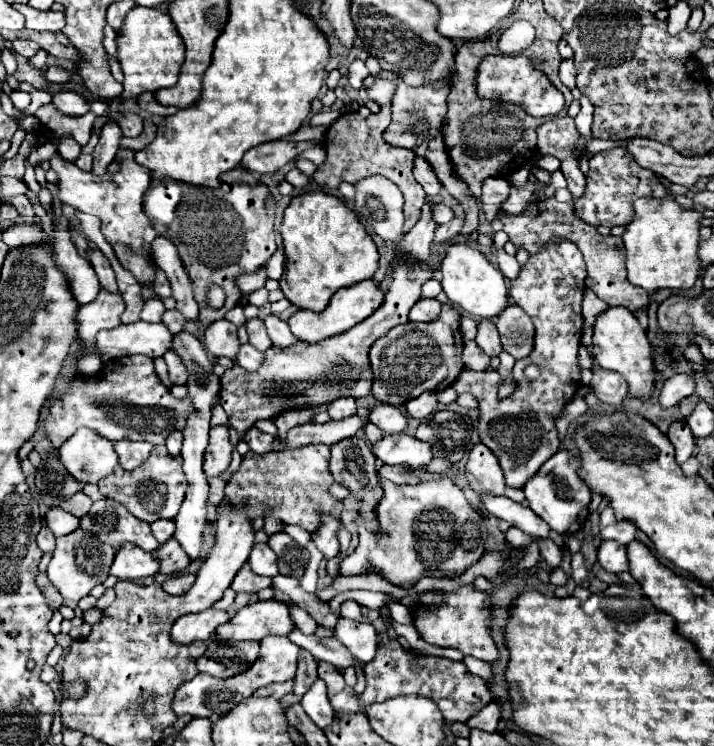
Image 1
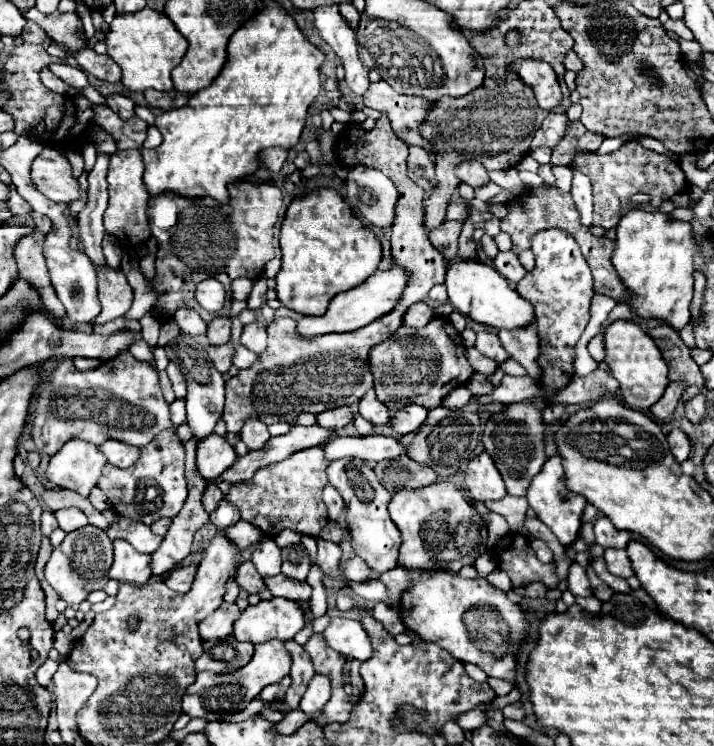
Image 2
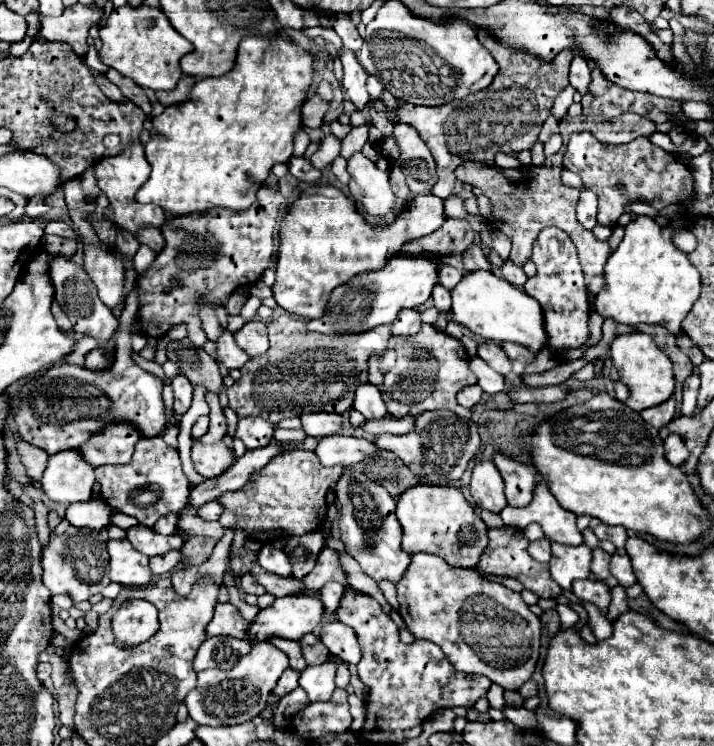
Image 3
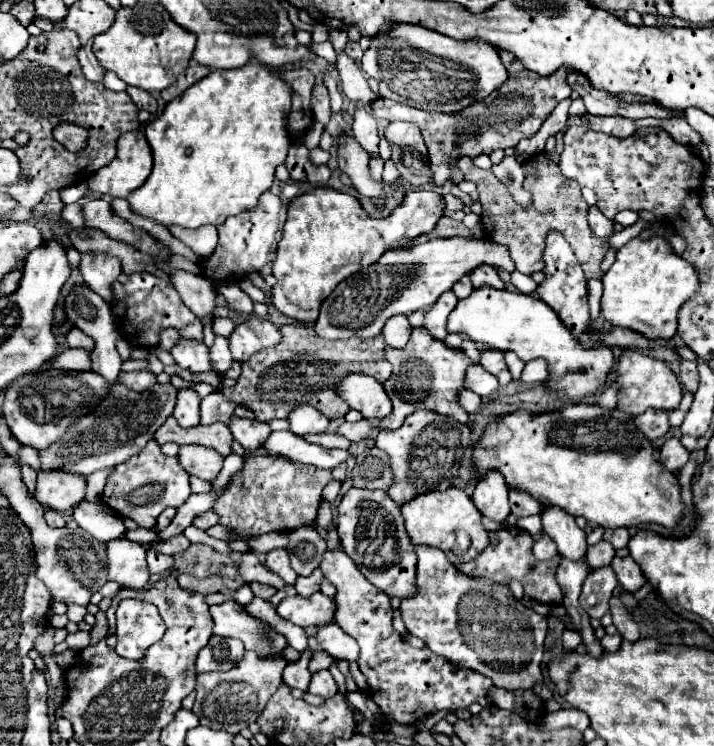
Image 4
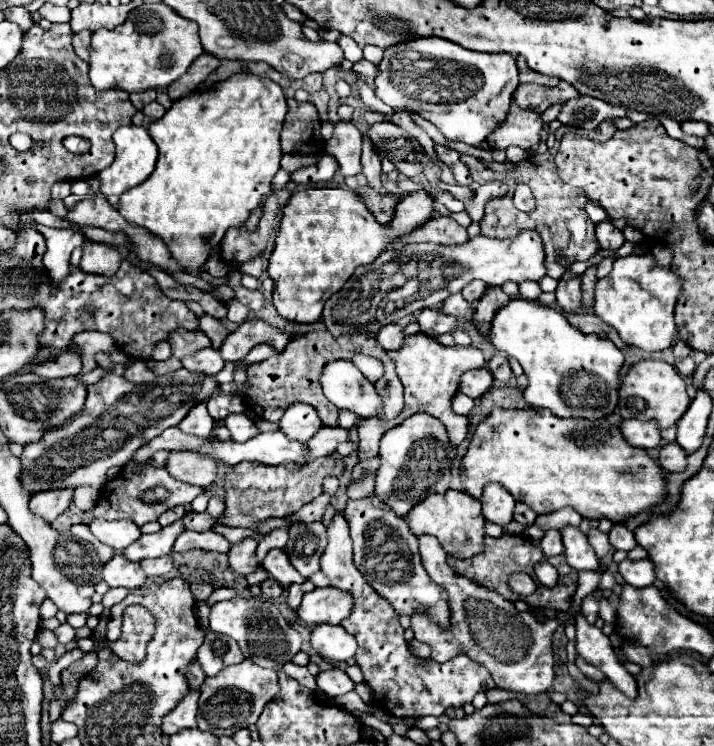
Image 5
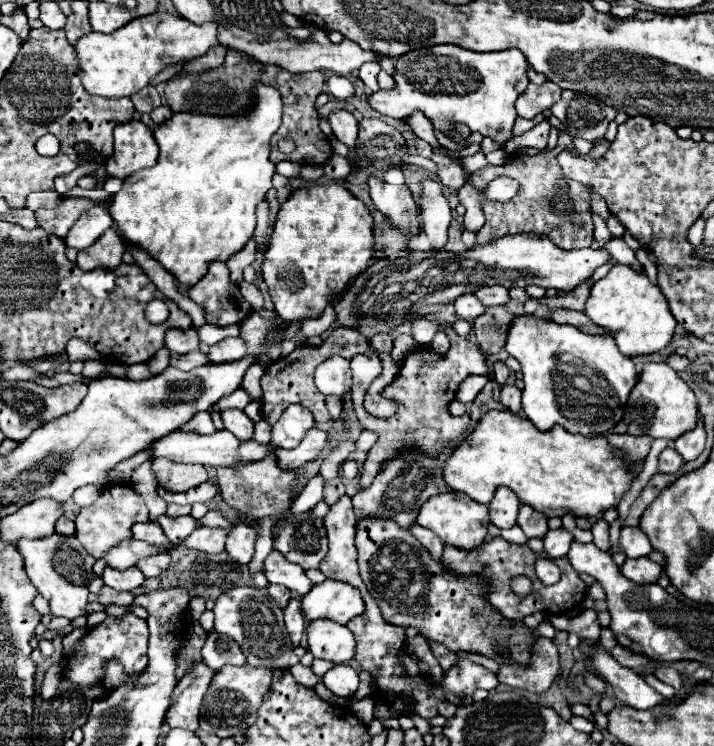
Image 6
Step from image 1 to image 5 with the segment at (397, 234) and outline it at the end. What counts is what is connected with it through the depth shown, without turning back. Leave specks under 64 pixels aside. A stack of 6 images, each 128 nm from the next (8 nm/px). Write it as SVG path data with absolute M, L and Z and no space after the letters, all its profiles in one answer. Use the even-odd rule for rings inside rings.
M336 120L334 134L326 142L326 152L338 160L342 174L346 174L346 176L358 174L362 170L362 164L360 164L362 134L360 134L360 130L352 122Z

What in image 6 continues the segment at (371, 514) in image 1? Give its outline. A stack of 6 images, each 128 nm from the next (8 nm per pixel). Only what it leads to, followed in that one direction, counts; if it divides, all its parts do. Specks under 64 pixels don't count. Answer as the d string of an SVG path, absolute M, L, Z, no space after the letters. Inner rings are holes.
M364 518L356 530L360 576L382 610L388 624L416 628L428 642L438 642L452 652L476 652L496 662L528 666L536 634L524 624L506 620L486 600L490 580L486 576L460 576L432 560L426 548L402 526L384 518ZM506 620L506 622L504 622ZM514 626L518 630L510 630ZM494 634L496 638L488 638Z

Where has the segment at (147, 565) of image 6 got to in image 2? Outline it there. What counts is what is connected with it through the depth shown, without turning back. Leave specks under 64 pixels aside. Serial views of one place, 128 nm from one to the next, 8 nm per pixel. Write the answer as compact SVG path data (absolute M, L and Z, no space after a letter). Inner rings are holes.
M188 440L186 444L184 444L184 448L186 448L186 472L190 472L190 474L186 474L186 480L188 480L188 500L184 502L184 508L178 512L178 516L172 520L172 526L170 526L170 530L168 530L168 534L164 536L164 542L160 544L160 548L152 554L152 572L154 572L154 576L162 576L162 574L166 574L166 572L170 572L170 570L174 570L188 554L190 554L190 546L192 546L192 536L194 536L194 532L198 530L198 528L202 528L204 524L208 524L208 512L202 508L202 502L200 502L200 498L202 498L202 494L204 494L204 484L208 484L200 474L198 474L198 468L196 468L196 464L194 464L194 450L196 450L196 440ZM243 520L224 530L225 535L234 541L238 547L243 550L253 543L259 542L265 537L265 534L255 526Z

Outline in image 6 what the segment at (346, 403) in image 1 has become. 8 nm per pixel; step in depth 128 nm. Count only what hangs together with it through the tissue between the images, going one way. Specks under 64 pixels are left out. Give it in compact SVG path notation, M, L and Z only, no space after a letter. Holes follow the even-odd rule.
M292 404L282 412L280 420L272 426L270 442L278 448L296 448L312 426L312 412L300 408L298 404Z

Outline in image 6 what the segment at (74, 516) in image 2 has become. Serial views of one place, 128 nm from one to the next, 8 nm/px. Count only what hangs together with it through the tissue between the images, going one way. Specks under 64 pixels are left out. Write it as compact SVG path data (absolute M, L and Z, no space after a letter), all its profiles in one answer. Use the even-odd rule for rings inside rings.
M154 522L134 524L132 532L134 532L134 538L136 538L136 540L144 540L144 542L148 542L150 546L156 546L156 548L162 550L162 552L170 552L172 548L176 548L176 544L172 544L172 542L166 538L164 530L162 530L158 524L154 524Z

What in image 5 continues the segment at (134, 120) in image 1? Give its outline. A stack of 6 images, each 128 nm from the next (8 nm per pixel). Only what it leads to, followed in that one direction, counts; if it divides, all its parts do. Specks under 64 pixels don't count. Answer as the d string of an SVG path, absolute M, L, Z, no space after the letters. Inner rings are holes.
M76 32L74 34L74 38L72 38L72 46L74 46L74 52L82 58L82 60L86 60L88 62L88 58L90 58L90 34L92 32Z

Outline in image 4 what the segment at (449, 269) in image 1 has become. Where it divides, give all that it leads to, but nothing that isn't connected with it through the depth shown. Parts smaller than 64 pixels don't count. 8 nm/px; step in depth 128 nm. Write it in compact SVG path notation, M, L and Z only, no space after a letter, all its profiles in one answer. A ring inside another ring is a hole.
M488 286L474 290L452 310L446 330L466 334L470 340L480 342L492 350L516 352L522 362L544 358L548 362L546 384L552 396L558 400L578 402L586 394L598 392L606 384L614 366L614 354L608 346L584 346L572 336L572 332L562 324L558 314L552 312L548 304L520 292L494 290Z

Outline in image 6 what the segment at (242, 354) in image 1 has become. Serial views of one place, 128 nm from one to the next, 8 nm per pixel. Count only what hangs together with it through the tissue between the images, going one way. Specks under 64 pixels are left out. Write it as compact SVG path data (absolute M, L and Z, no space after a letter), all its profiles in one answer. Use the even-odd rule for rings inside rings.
M196 350L196 352L188 352L188 354L184 354L184 356L170 352L170 366L174 366L174 368L192 370L192 368L202 366L202 364L210 364L210 360L208 360L206 354L202 354L202 352L198 352L198 350Z

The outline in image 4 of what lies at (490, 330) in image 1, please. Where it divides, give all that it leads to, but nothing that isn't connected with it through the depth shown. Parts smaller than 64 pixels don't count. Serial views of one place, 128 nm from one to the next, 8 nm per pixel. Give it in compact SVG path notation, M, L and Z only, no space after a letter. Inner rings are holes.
M486 350L486 352L482 352L480 364L482 364L490 374L494 374L502 386L506 386L506 384L512 382L512 376L510 376L508 366L506 366L506 362L504 362L504 354L502 354L500 350Z

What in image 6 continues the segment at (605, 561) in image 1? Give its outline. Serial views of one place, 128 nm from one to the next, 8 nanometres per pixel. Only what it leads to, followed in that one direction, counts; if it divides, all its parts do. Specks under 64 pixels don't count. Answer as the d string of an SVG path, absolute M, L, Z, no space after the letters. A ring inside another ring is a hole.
M628 558L626 564L620 568L626 578L630 578L636 584L652 584L658 582L662 574L662 566L652 562L650 558Z

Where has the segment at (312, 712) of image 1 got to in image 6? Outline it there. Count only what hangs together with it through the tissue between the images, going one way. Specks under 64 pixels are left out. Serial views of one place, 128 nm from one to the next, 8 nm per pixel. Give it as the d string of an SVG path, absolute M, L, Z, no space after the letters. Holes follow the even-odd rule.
M338 664L324 674L324 684L340 698L352 696L358 690L358 672L348 664Z

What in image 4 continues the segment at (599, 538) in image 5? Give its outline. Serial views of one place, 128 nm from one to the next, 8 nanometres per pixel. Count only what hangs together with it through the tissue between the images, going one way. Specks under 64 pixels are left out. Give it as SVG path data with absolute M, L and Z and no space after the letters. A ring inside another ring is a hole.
M600 540L594 546L588 546L588 554L586 554L586 562L590 568L602 568L608 566L614 558L614 548L612 544L608 544L606 540Z

